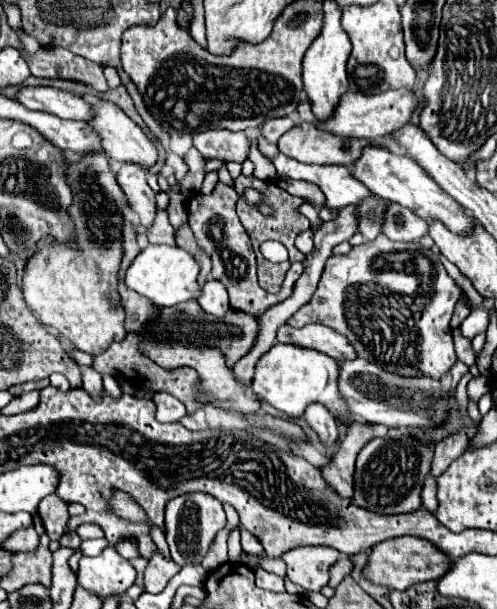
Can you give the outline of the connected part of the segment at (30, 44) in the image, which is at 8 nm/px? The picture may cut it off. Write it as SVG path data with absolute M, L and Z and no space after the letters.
M16 29L16 33L18 33L18 39L20 39L20 43L22 43L22 49L24 49L28 55L34 55L34 53L40 49L40 43L38 43L34 37L26 35L22 29Z

